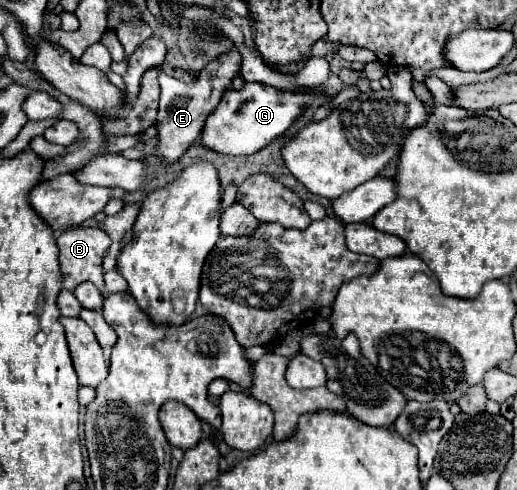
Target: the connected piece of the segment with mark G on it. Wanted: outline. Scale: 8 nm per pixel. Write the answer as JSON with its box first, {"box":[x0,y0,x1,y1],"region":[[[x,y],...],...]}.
{"box":[201,82,331,156],"region":[[[245,82],[241,90],[227,90],[223,100],[207,118],[205,128],[201,132],[201,142],[217,152],[233,154],[233,156],[251,156],[269,146],[273,140],[281,138],[303,112],[311,108],[313,102],[319,106],[331,102],[323,90],[315,92],[283,92],[273,86],[265,86],[259,82]]]}

